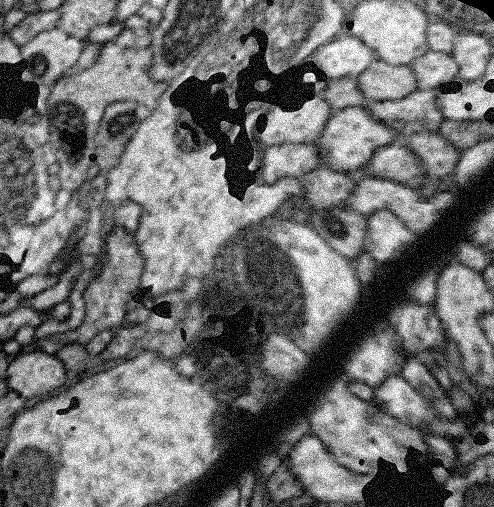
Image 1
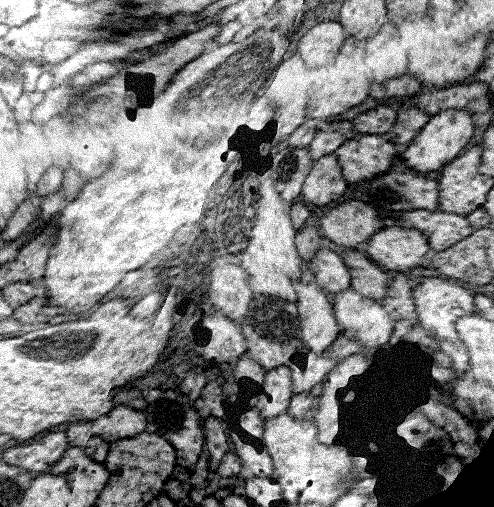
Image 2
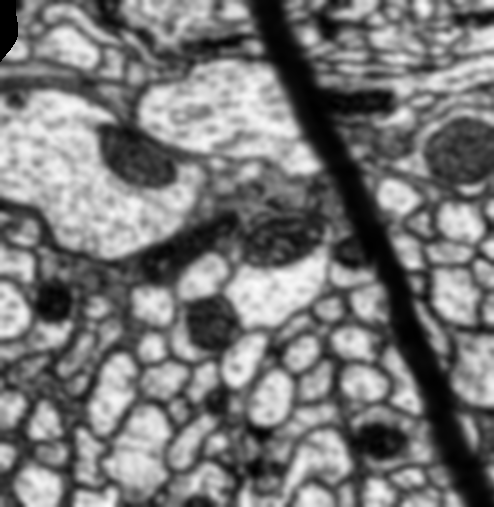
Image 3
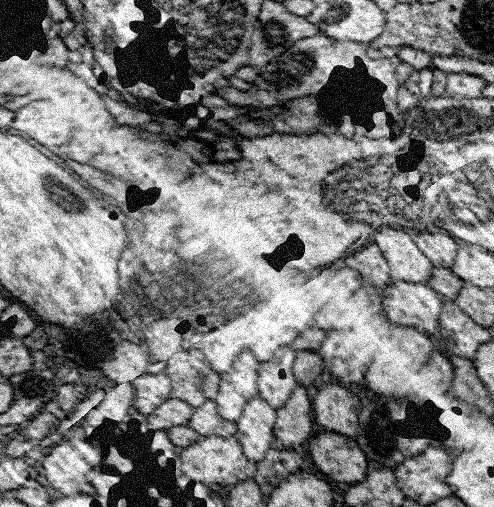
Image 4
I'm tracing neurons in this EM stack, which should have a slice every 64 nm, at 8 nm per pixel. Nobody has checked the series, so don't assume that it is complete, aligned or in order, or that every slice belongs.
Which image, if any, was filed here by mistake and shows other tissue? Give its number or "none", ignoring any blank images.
none

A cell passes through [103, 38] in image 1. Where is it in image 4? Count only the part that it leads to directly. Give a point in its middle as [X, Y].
[409, 56]

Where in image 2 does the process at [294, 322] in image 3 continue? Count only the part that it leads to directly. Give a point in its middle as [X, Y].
[306, 242]

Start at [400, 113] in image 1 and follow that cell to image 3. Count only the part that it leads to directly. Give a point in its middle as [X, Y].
[405, 251]

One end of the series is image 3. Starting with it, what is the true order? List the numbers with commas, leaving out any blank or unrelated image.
3, 2, 4, 1

